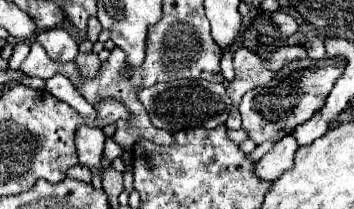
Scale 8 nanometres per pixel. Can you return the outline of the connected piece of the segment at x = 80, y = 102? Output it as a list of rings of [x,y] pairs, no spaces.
[[[56,74],[50,80],[46,80],[46,90],[52,92],[52,96],[56,96],[58,100],[64,100],[74,110],[78,110],[84,116],[84,120],[88,120],[88,126],[96,126],[96,122],[94,122],[94,118],[96,118],[94,108],[78,94],[78,90],[72,86],[72,82],[66,76]]]

